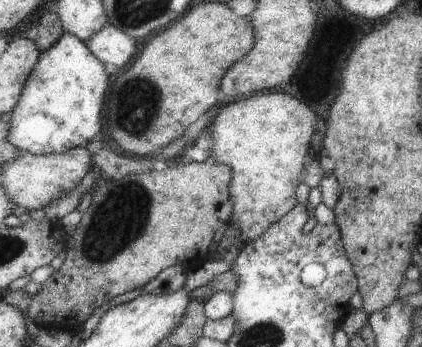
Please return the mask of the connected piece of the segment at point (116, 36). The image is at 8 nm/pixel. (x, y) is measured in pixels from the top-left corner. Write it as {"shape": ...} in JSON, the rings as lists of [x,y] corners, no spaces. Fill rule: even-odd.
{"shape":[[[107,24],[89,39],[87,46],[103,64],[113,64],[117,68],[125,66],[127,60],[131,60],[137,52],[135,38],[111,24]]]}

